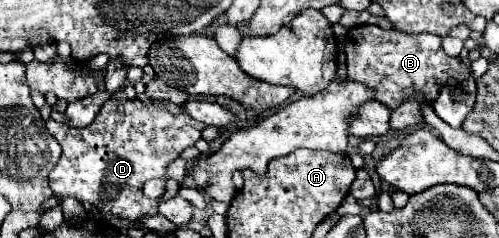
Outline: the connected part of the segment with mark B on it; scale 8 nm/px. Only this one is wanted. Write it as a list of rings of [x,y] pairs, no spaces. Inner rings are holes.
[[[370,24],[354,26],[346,36],[348,78],[362,84],[374,84],[374,88],[378,88],[376,100],[390,104],[392,110],[398,108],[398,104],[402,104],[406,96],[418,90],[424,92],[430,102],[434,102],[442,86],[446,86],[450,78],[464,80],[470,76],[470,68],[460,58],[448,56],[442,50],[440,40],[442,38],[432,36],[428,32],[406,34]]]

